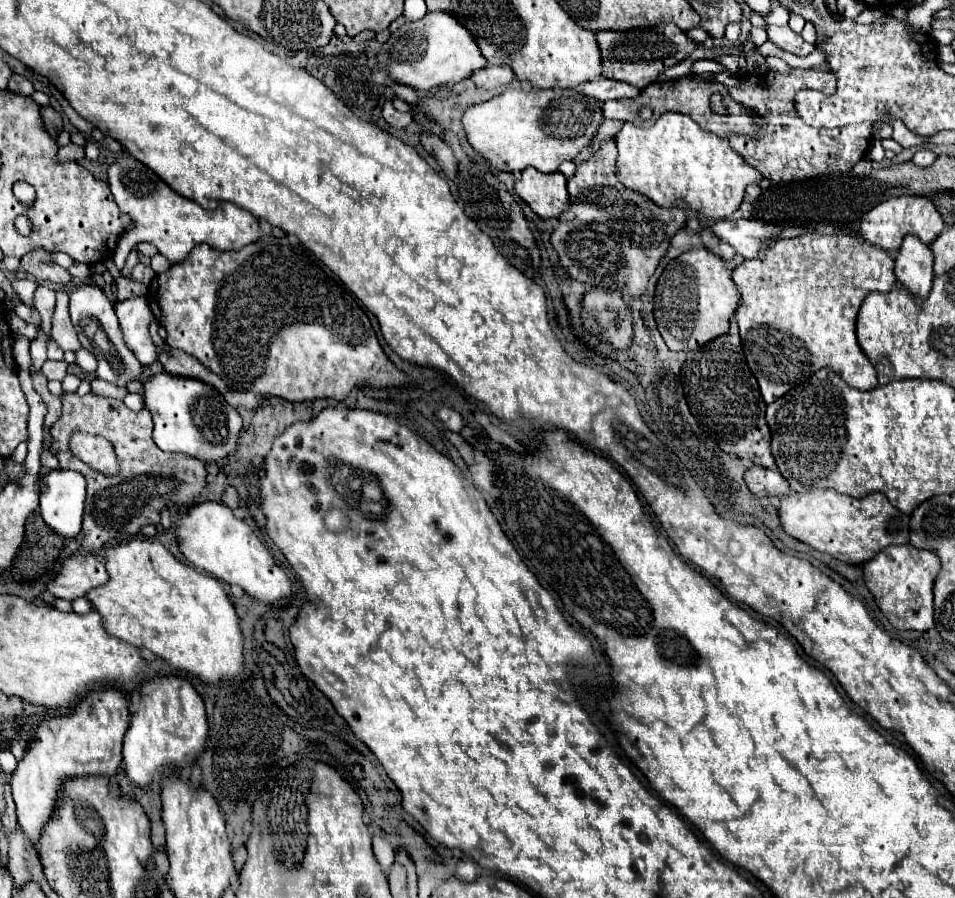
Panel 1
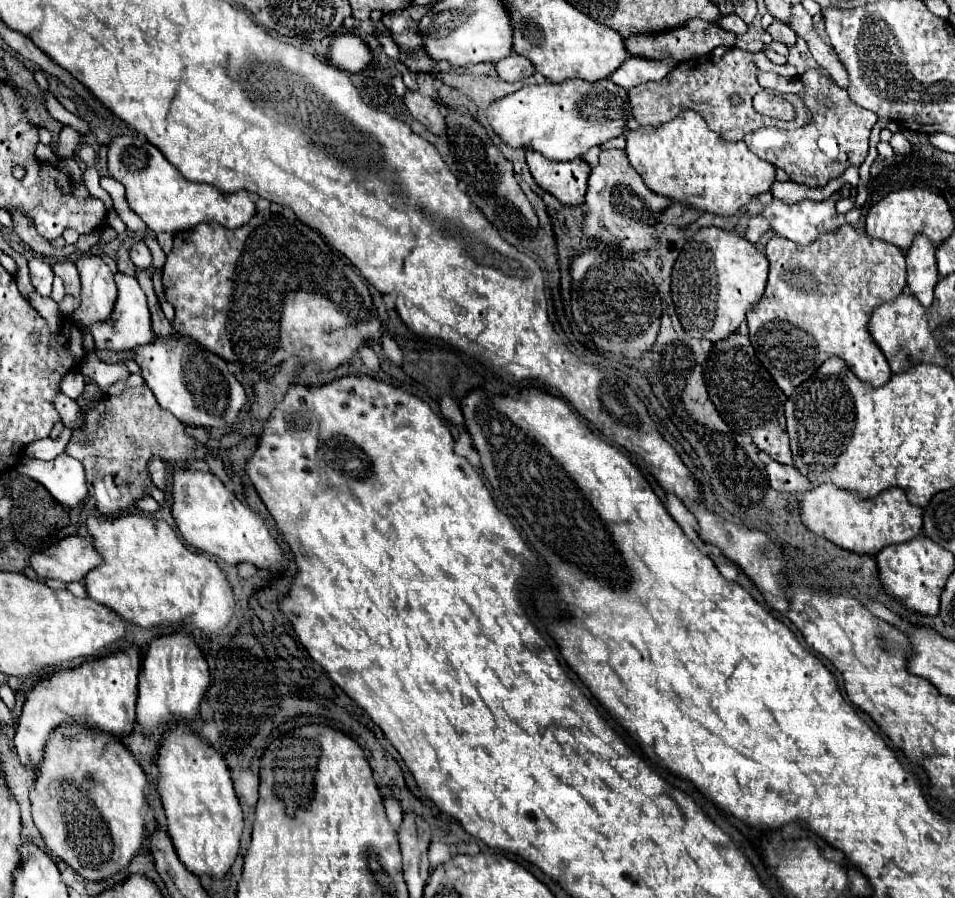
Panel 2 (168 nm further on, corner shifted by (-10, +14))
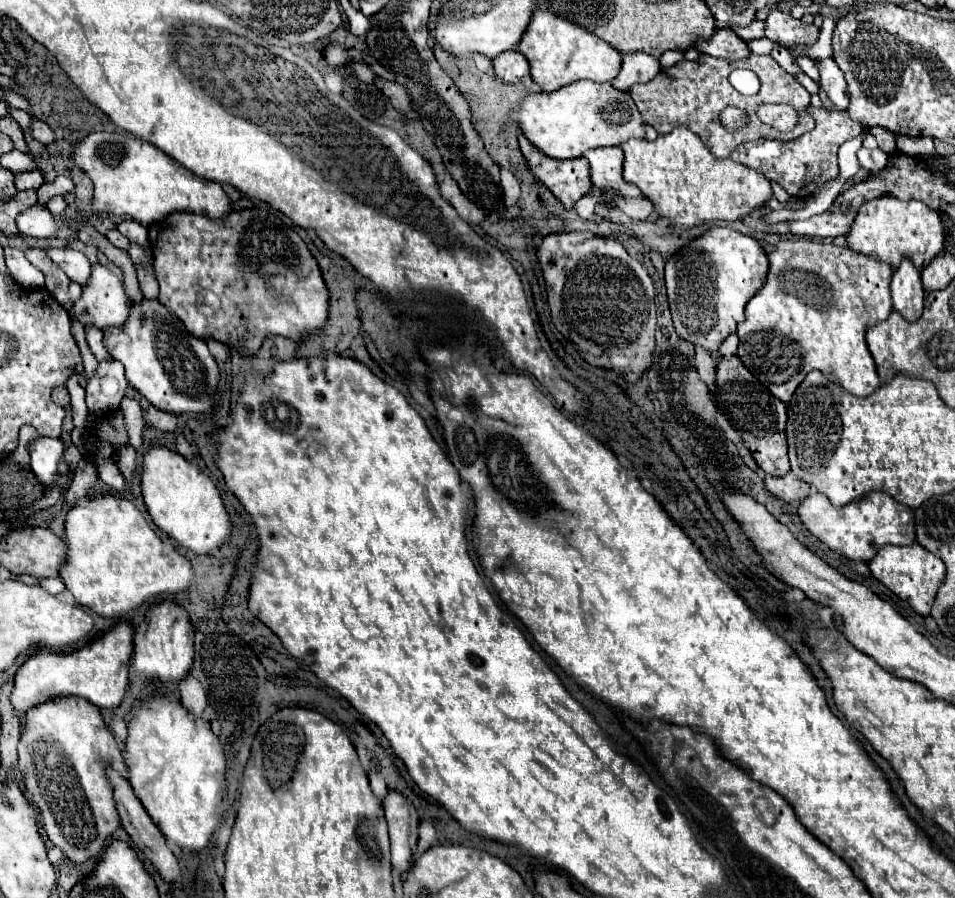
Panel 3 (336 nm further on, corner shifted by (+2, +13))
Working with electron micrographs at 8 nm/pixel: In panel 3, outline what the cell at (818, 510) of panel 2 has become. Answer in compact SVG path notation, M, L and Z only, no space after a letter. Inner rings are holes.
M811 492L803 502L799 502L797 514L805 528L817 536L825 546L837 550L849 560L863 560L869 562L877 550L885 544L909 546L915 542L915 528L913 528L913 510L895 502L889 494L871 492L843 508L835 508L829 498L821 492Z

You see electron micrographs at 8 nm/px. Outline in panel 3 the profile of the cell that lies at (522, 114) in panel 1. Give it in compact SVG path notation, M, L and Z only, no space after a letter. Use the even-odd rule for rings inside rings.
M579 80L555 92L527 92L521 98L521 104L511 110L503 124L517 124L525 138L529 138L539 152L555 160L577 158L591 148L619 146L629 138L645 136L645 122L641 120L631 96L613 88L609 82L599 84L591 80Z

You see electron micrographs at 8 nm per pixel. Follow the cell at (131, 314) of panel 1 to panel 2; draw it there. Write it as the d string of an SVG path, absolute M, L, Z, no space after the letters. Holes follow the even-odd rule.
M115 273L115 281L117 281L117 301L115 301L115 307L113 307L113 315L109 315L109 321L105 321L105 323L91 325L89 331L95 339L97 349L131 351L137 345L145 345L145 343L151 343L155 339L155 335L151 331L151 315L149 315L145 293L139 287L135 277Z

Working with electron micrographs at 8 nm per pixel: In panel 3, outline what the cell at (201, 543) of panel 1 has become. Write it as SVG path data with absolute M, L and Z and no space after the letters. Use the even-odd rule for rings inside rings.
M151 448L143 462L141 490L155 526L195 554L211 554L231 540L233 524L223 506L219 490L209 476L205 476L181 454L167 448Z

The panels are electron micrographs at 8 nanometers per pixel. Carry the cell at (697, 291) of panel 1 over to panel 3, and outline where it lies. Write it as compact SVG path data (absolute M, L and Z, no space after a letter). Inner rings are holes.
M709 228L677 250L665 262L665 282L673 326L679 338L717 352L721 342L743 320L749 298L763 286L767 266L769 262L759 242L731 228Z

